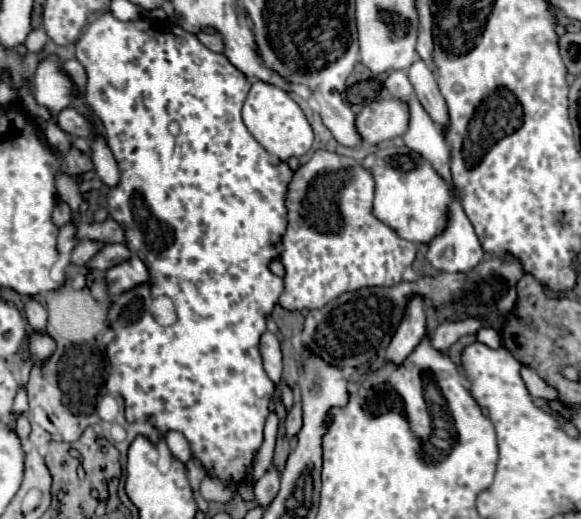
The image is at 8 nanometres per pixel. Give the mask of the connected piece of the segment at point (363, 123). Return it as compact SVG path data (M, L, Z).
M394 99L368 103L356 115L356 131L362 141L370 145L402 137L402 133L406 133L406 105Z

